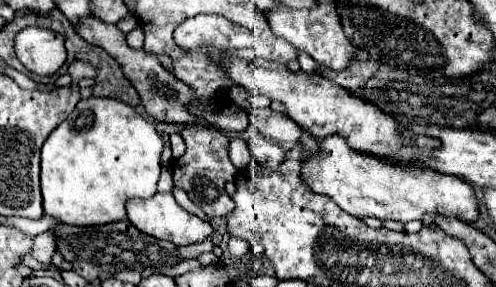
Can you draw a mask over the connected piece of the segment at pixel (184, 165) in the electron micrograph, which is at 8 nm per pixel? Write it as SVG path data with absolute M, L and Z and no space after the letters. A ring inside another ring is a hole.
M185 125L181 131L187 151L181 159L175 159L173 163L173 181L177 187L181 187L195 205L199 205L209 217L225 217L235 209L233 199L225 193L225 183L229 179L235 179L235 167L227 155L229 149L229 139L217 129L217 127L207 127L207 125Z

